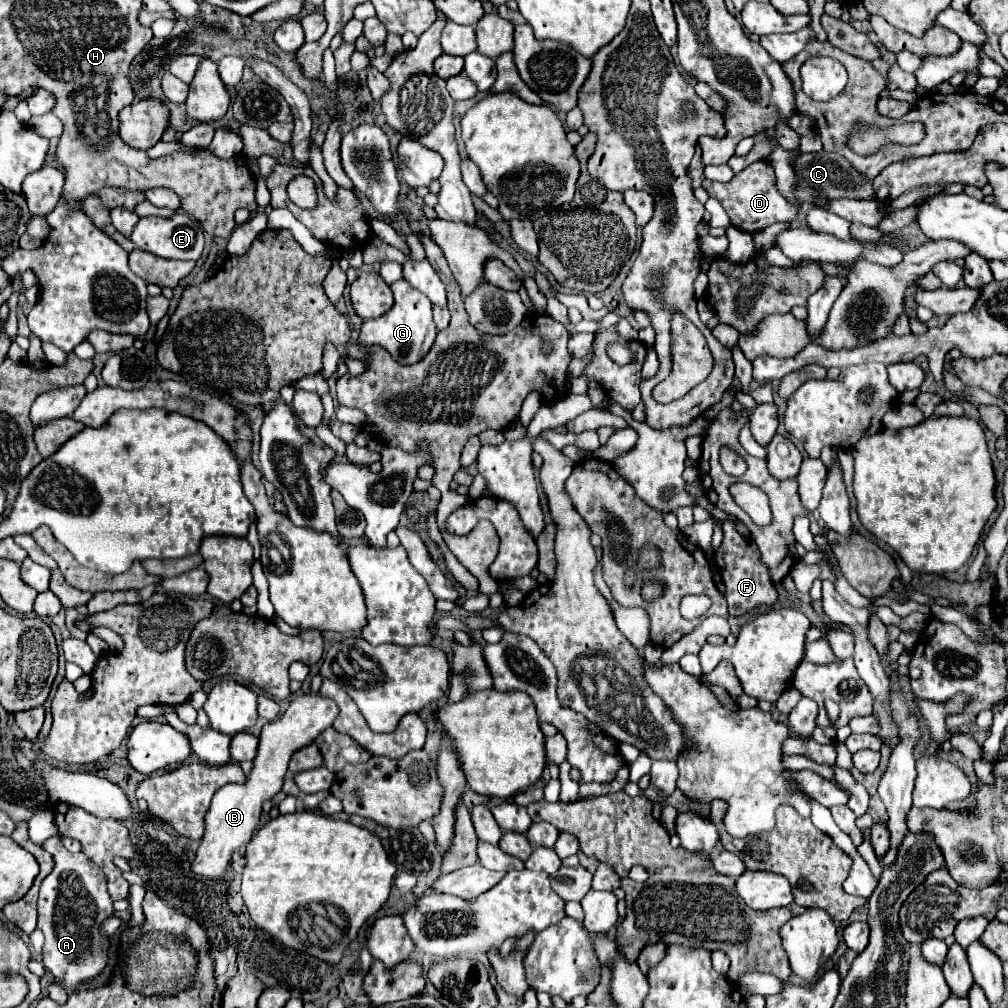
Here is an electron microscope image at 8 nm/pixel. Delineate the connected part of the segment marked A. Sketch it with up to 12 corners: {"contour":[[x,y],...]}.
{"contour":[[44,842],[42,962],[64,988],[100,976],[114,914],[106,874]]}

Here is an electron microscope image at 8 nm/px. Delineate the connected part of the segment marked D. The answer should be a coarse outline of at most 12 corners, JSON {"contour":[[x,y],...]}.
{"contour":[[758,160],[730,182],[704,180],[732,226],[750,234],[792,222],[800,204]]}

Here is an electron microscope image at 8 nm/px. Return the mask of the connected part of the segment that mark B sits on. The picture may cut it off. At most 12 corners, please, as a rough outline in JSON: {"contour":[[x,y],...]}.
{"contour":[[296,696],[262,728],[242,786],[212,798],[190,864],[210,880],[252,840],[292,752],[332,728],[338,706]]}

